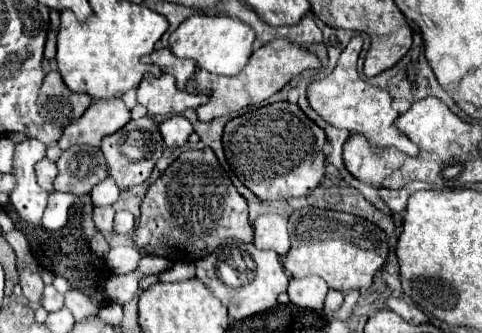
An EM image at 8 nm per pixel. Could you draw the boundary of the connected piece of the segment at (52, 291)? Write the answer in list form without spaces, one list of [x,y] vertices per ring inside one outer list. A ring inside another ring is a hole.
[[[46,286],[44,288],[44,296],[42,296],[42,306],[48,312],[54,312],[54,310],[58,310],[58,308],[64,306],[64,296],[54,286]]]

